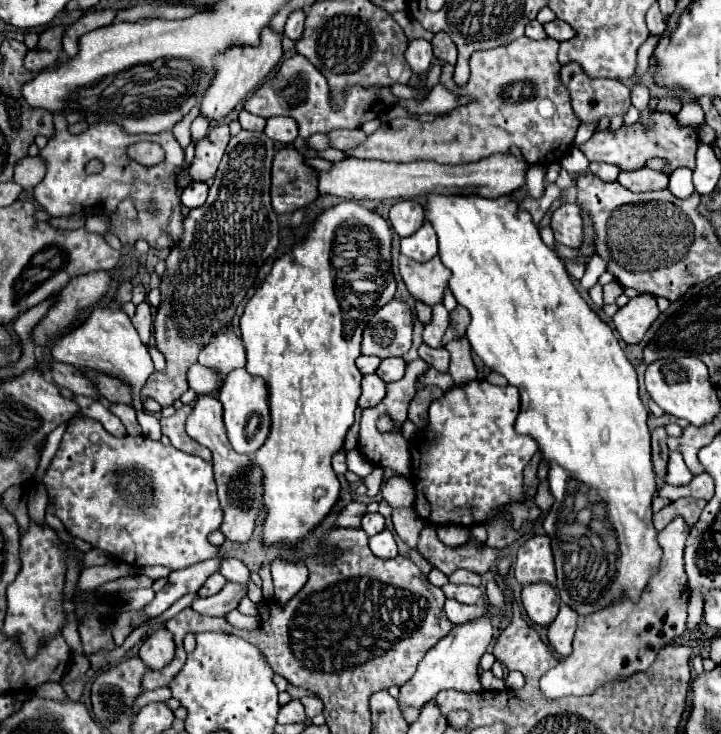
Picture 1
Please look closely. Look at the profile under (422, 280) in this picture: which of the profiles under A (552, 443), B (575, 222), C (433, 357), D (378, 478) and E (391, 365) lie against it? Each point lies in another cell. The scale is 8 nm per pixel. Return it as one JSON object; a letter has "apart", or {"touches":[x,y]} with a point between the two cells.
{"A":{"touches":[445,267]},"B":"apart","C":"apart","D":"apart","E":"apart"}

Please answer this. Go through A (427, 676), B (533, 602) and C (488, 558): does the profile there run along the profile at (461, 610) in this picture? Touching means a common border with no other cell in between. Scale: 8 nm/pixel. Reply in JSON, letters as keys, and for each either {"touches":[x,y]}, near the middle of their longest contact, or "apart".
{"A":{"touches":[471,619]},"B":"apart","C":"apart"}

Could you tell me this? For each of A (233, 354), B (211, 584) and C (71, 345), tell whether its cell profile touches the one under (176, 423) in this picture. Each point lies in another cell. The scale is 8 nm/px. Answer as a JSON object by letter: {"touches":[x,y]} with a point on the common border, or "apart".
{"A":"apart","B":"apart","C":{"touches":[160,425]}}

